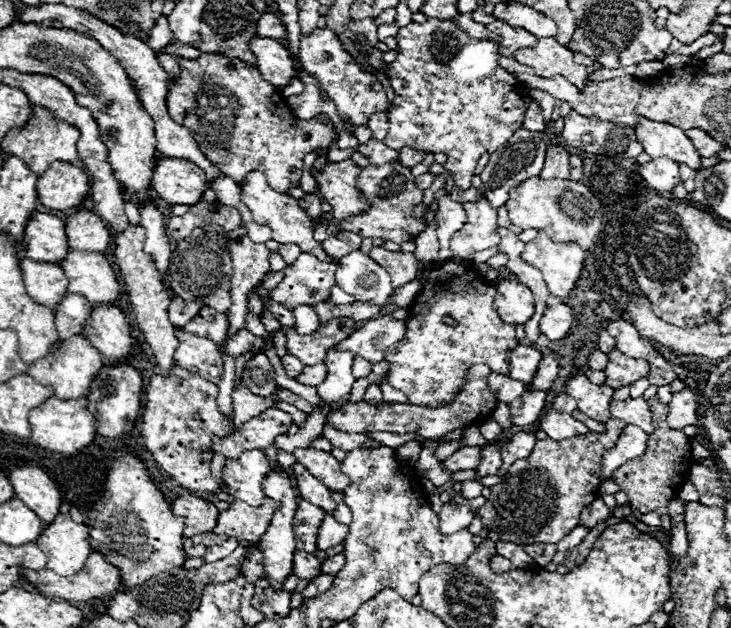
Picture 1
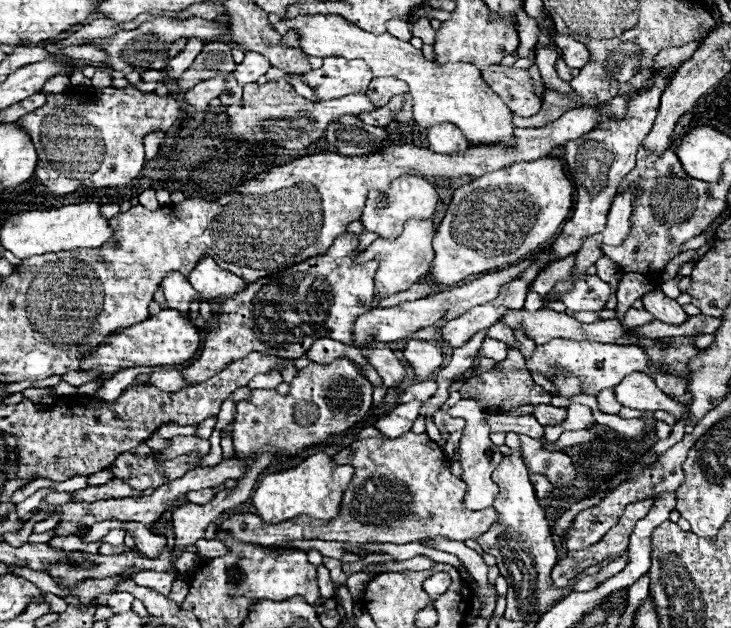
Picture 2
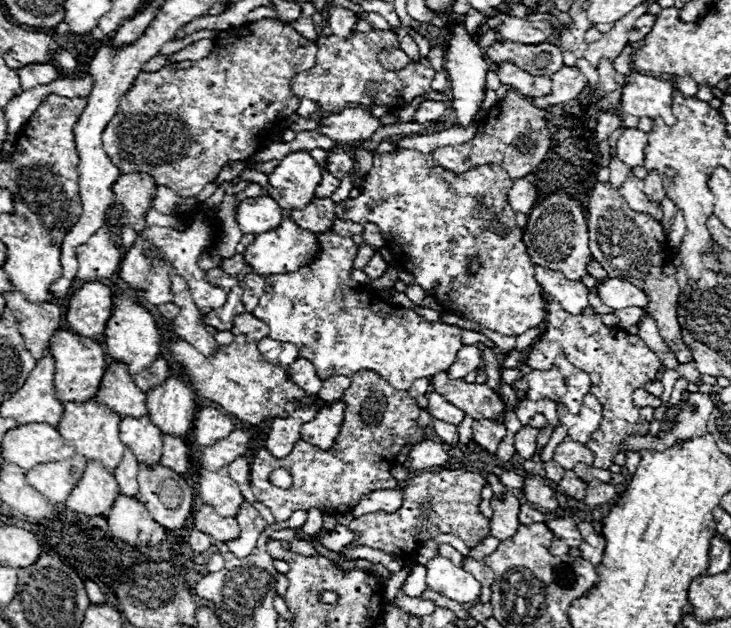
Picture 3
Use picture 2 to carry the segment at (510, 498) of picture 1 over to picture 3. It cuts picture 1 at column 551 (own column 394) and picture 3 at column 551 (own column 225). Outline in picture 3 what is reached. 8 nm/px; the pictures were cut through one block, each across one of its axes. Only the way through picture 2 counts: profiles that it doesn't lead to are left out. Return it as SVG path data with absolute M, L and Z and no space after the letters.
M562 516L562 518L550 520L548 528L554 532L556 538L562 538L570 548L578 548L580 542L582 542L580 532L576 528L576 522L570 516Z

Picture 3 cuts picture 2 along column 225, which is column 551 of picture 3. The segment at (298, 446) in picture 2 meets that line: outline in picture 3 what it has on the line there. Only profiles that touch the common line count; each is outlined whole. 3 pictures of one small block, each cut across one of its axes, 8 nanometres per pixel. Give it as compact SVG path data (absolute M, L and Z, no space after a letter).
M528 474L524 480L526 480L526 484L524 484L522 492L524 492L530 506L534 506L536 510L556 510L558 508L558 500L554 496L554 490L548 488L542 478Z

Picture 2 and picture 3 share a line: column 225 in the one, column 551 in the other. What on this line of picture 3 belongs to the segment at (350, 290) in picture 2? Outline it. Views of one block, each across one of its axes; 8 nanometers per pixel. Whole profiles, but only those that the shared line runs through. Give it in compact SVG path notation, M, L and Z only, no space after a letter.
M548 300L546 318L544 318L544 332L538 340L530 346L524 364L534 370L550 370L554 358L566 356L574 366L584 370L590 380L590 394L594 394L602 404L602 424L590 436L588 444L594 454L594 468L608 470L612 466L612 458L620 452L620 444L628 436L646 436L650 430L650 422L640 416L640 408L632 404L632 394L636 388L644 388L648 382L656 380L656 372L660 370L660 360L646 344L620 326L606 326L602 316L596 314L592 308L586 308L582 314L570 314L562 310L562 306L554 300Z

